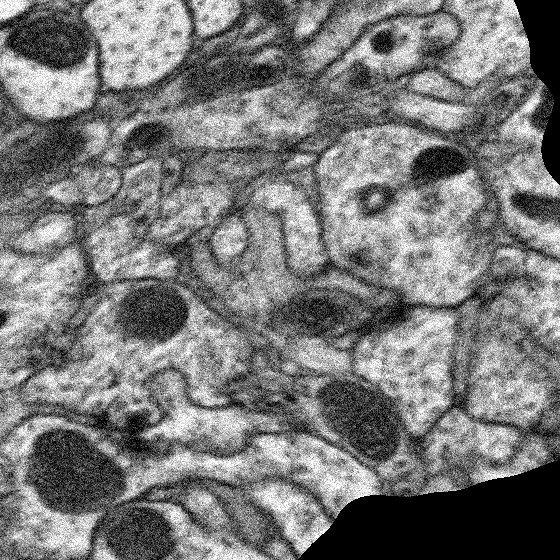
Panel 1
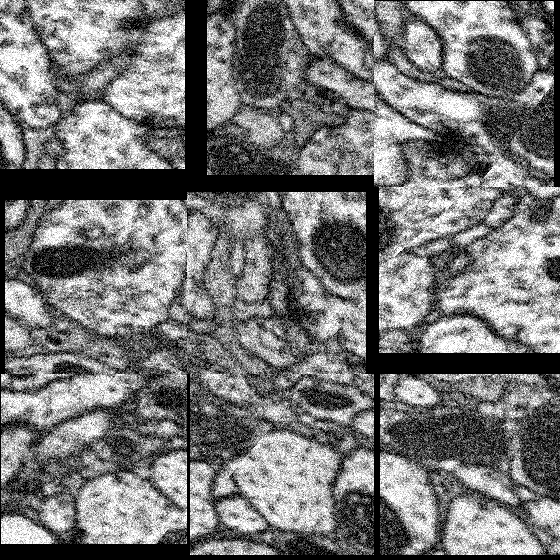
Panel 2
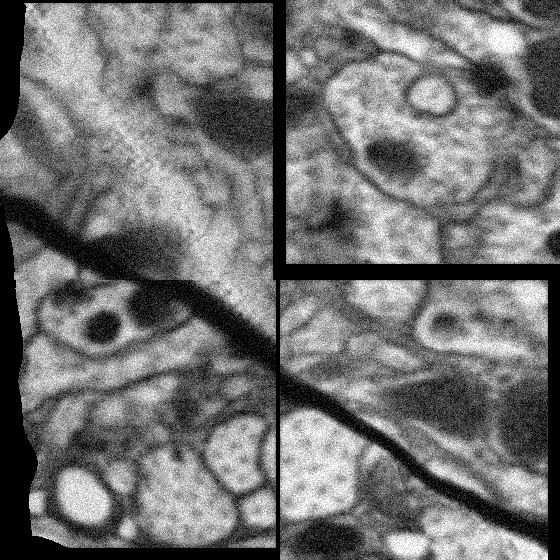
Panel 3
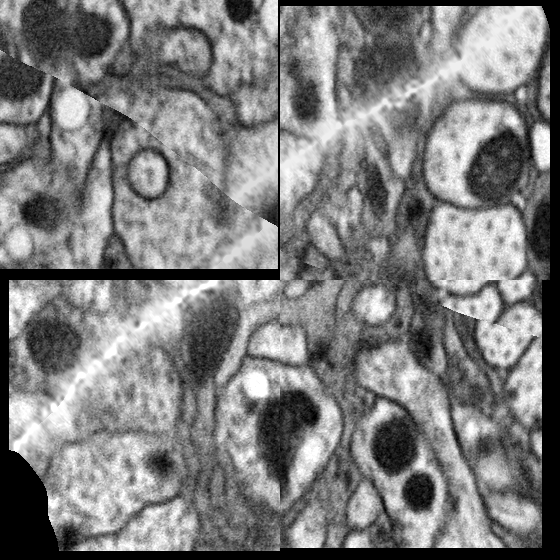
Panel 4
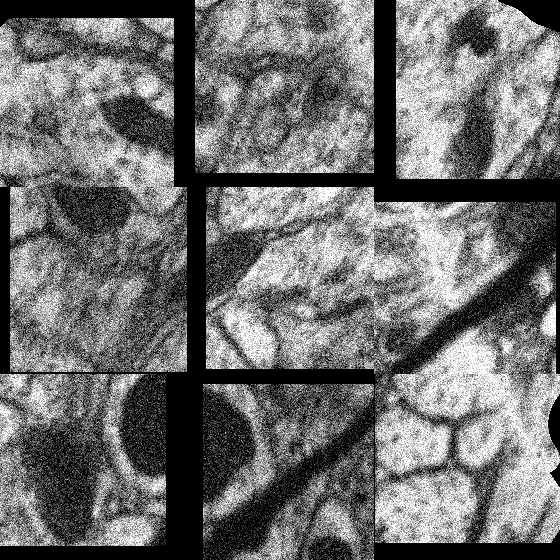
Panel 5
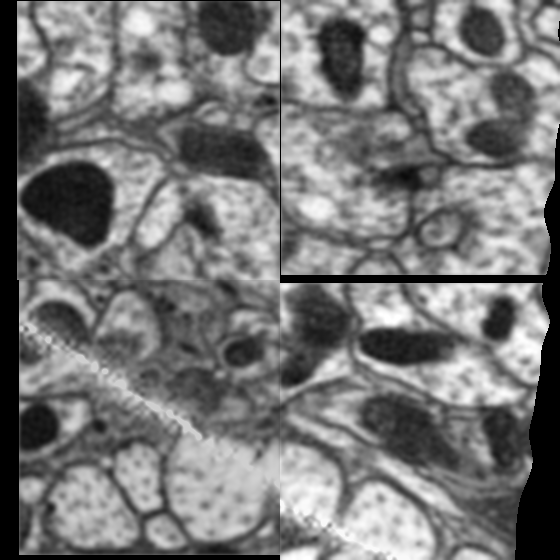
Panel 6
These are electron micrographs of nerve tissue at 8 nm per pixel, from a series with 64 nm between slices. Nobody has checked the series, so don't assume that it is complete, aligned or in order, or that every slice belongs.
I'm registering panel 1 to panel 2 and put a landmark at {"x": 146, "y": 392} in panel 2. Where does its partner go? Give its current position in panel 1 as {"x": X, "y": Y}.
{"x": 275, "y": 73}

